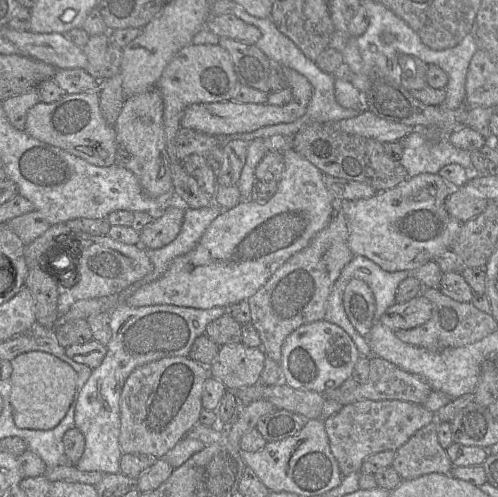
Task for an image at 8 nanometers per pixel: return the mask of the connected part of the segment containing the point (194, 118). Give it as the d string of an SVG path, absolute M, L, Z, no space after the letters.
M280 66L287 86L292 91L292 99L283 106L270 105L266 103L237 103L233 100L195 103L189 105L180 120L180 127L190 128L208 135L228 136L235 133L253 132L261 127L280 123L290 123L302 117L308 106L313 93L313 87L308 79L296 70Z

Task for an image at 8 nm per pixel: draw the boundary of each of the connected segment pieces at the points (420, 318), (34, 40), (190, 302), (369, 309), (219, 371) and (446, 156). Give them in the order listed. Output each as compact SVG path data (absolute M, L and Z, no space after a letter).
M422 294L404 303L395 302L381 316L380 322L392 331L411 329L427 322L432 316L432 304Z
M8 26L1 36L13 43L20 54L40 60L56 69L85 69L87 57L83 49L62 33L18 31Z
M292 147L284 149L282 154L284 160L282 177L277 182L276 193L268 201L242 200L233 208L222 210L191 251L177 257L160 278L140 287L127 297L124 303L131 307L168 304L200 309L229 308L238 302L248 300L285 261L305 248L332 219L335 200L323 182L322 171Z
M351 279L343 293L343 305L346 314L364 338L370 333L374 324L375 297L366 282L360 279Z
M243 343L227 344L220 346L208 370L228 390L238 390L260 383L265 359L266 354L261 347L251 348Z
M415 129L399 141L403 154L399 160L412 178L422 173L438 174L448 164L459 164L468 171L475 172L469 151L456 148L447 135L441 136L437 143L430 143L422 129Z

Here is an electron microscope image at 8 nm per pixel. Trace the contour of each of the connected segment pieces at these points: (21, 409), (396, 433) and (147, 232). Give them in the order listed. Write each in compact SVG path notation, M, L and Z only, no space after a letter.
M30 351L12 361L10 402L15 425L20 429L50 430L65 417L77 396L77 373L66 362L44 351Z
M363 400L343 406L324 420L329 445L344 476L359 472L370 455L392 450L405 444L419 429L435 420L435 414L423 406L402 400Z
M175 202L165 207L140 232L140 246L144 249L158 249L172 242L181 230L185 206Z

